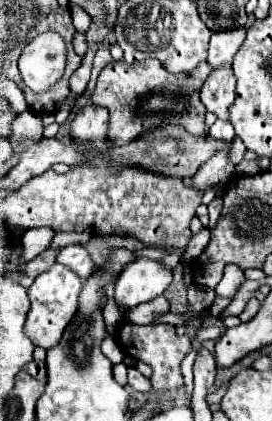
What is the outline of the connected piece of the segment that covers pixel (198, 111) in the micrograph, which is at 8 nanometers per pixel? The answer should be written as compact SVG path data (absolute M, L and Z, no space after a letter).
M155 58L141 60L137 64L111 62L107 64L93 90L93 104L105 106L109 110L109 142L113 146L125 146L137 140L141 134L163 128L163 126L179 126L189 134L205 134L205 106L199 100L199 92L203 82L209 78L211 66L201 62L193 72L171 74L163 68L163 64Z

